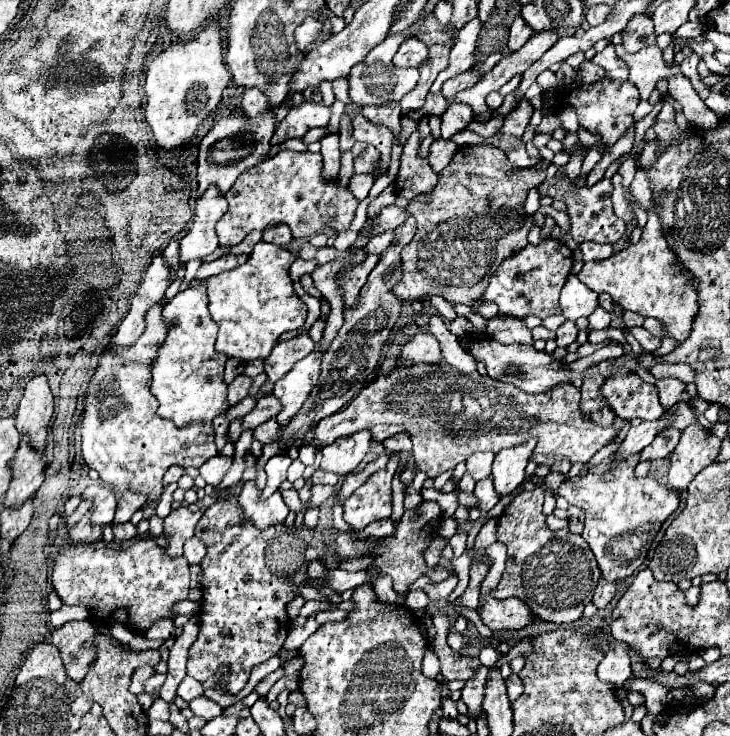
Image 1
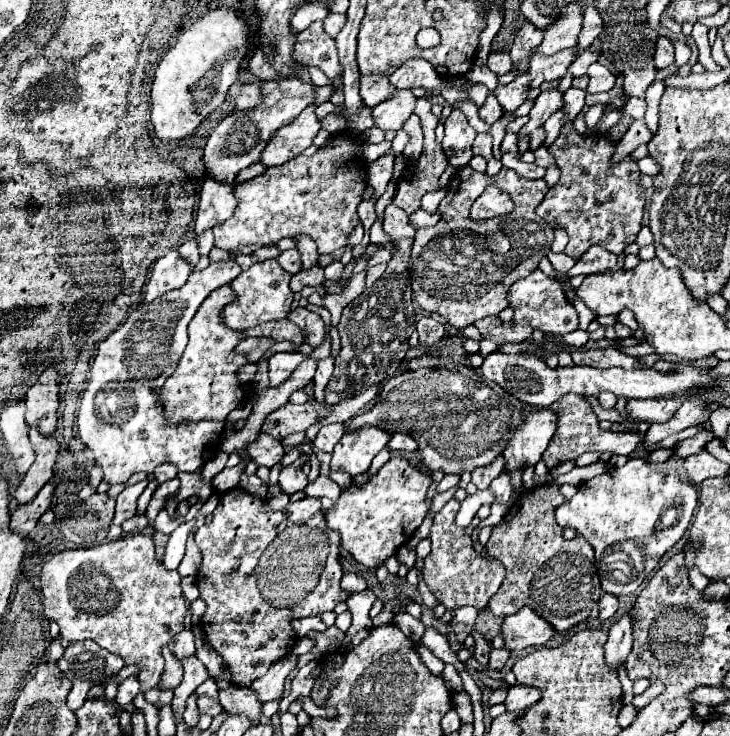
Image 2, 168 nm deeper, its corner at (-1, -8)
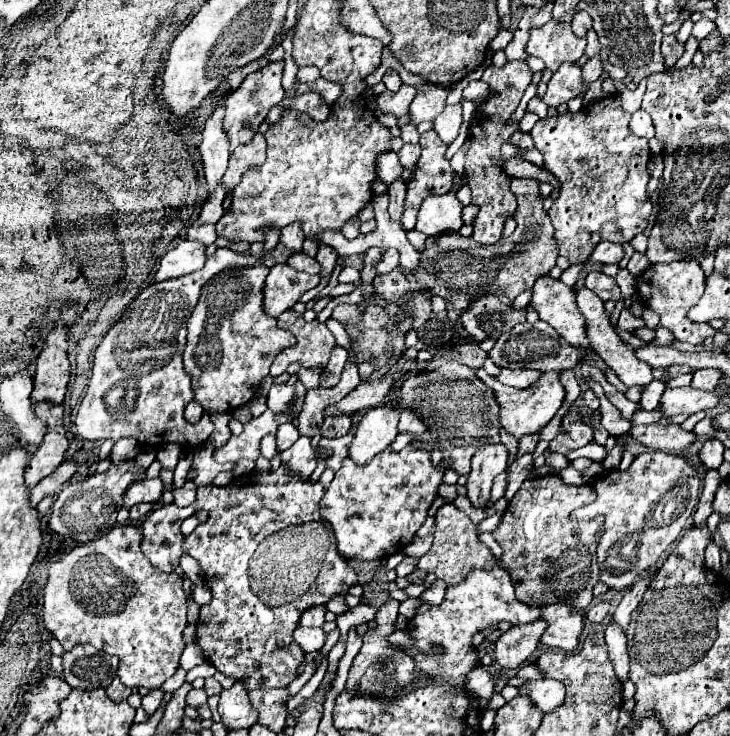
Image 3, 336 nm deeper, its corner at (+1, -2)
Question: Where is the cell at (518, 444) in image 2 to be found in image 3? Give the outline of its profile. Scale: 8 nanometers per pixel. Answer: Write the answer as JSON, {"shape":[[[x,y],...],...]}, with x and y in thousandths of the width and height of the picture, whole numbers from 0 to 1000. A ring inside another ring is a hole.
{"shape":[[[653,500],[651,508],[662,519],[667,519],[667,524],[675,527],[675,533],[681,538],[681,546],[684,546],[684,554],[686,554],[686,579],[708,598],[722,592],[722,590],[738,590],[741,582],[747,582],[752,576],[752,571],[763,563],[763,557],[768,554],[771,541],[774,541],[774,527],[766,519],[766,505],[747,505],[730,524],[725,524],[719,530],[705,530],[700,524],[678,519],[664,505],[664,500]]]}

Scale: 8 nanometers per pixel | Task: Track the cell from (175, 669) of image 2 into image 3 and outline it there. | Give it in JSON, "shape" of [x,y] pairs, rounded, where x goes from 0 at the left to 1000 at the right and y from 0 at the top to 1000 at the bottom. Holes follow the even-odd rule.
{"shape":[[[212,935],[212,938],[204,938],[199,946],[196,946],[196,962],[201,970],[210,970],[218,959],[221,959],[221,951],[223,951],[226,940],[223,935]]]}

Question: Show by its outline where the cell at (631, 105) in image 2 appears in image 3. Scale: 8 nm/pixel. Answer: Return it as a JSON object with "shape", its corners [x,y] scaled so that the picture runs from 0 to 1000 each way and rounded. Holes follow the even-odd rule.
{"shape":[[[878,111],[870,122],[853,122],[851,125],[851,136],[853,136],[853,149],[867,155],[878,147],[878,136],[881,136],[881,128],[884,128],[884,111]]]}

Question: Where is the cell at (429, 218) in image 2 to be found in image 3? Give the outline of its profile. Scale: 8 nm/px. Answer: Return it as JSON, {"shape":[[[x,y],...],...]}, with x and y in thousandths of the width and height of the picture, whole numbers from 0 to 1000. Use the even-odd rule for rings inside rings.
{"shape":[[[612,261],[604,266],[588,266],[577,277],[568,313],[582,315],[585,321],[599,321],[612,313],[629,313],[634,307],[632,283],[634,280],[626,272],[623,261]]]}

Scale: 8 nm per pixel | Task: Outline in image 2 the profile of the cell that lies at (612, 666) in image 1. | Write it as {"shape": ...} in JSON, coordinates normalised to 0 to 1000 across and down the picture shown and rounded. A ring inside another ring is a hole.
{"shape":[[[856,834],[848,845],[842,845],[834,856],[834,870],[829,875],[829,897],[837,908],[848,908],[864,886],[864,834]]]}

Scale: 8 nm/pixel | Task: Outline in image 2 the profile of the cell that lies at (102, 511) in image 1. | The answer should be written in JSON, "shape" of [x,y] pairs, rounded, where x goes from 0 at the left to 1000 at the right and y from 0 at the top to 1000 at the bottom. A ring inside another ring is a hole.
{"shape":[[[204,652],[188,655],[182,660],[171,660],[171,666],[160,674],[160,690],[158,690],[155,712],[163,712],[166,715],[171,707],[177,707],[179,701],[188,698],[188,677],[201,663],[201,658],[204,658]]]}

